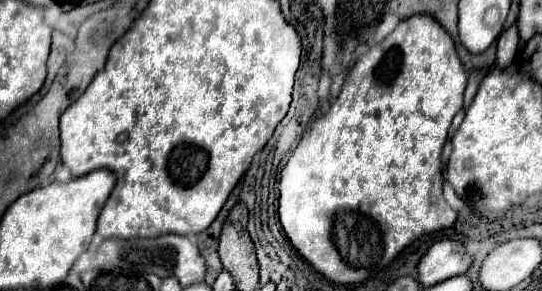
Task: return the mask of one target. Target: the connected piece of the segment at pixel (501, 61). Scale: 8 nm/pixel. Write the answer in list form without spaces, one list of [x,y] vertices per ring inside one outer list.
[[[512,25],[510,29],[506,29],[500,37],[498,37],[498,51],[496,51],[496,67],[504,69],[512,63],[516,51],[518,51],[518,29],[516,25]]]

